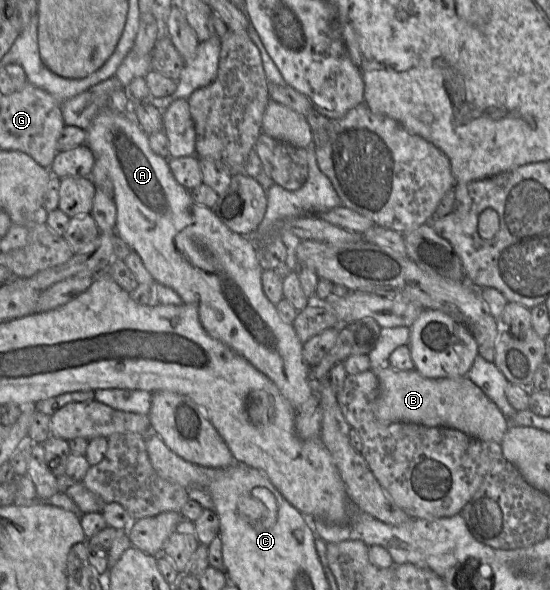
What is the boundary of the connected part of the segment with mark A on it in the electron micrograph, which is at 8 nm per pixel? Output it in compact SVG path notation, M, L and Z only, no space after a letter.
M104 108L95 117L90 127L86 130L87 138L85 145L94 154L98 161L109 174L114 187L114 203L116 206L115 234L119 236L132 251L135 251L156 283L160 283L173 289L182 299L183 303L195 304L199 313L199 320L205 331L213 338L221 341L227 347L245 358L253 367L269 378L279 389L283 397L297 410L315 393L313 380L310 378L311 368L303 360L303 343L297 336L292 324L288 324L280 317L277 307L265 296L261 283L261 269L258 261L256 244L247 236L230 231L215 215L214 210L196 204L190 191L180 185L174 178L168 159L156 155L149 147L149 135L145 133L132 116L126 113L117 113Z

